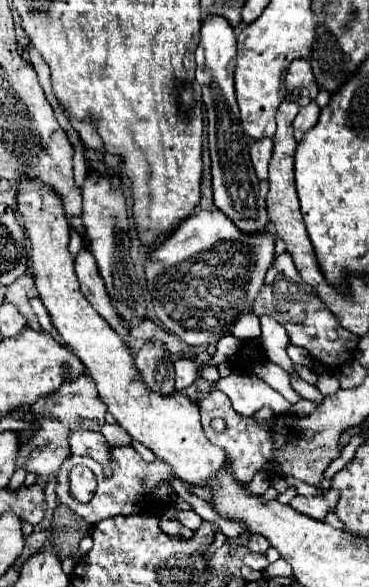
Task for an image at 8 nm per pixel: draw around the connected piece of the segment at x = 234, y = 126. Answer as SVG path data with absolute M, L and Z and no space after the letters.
M209 16L201 26L201 42L195 52L197 60L197 82L203 90L203 102L207 108L207 132L209 132L209 152L211 152L211 184L213 184L213 204L239 226L245 234L259 234L269 224L265 200L259 196L259 180L249 160L247 136L239 120L239 108L233 88L235 70L235 30L221 16Z

